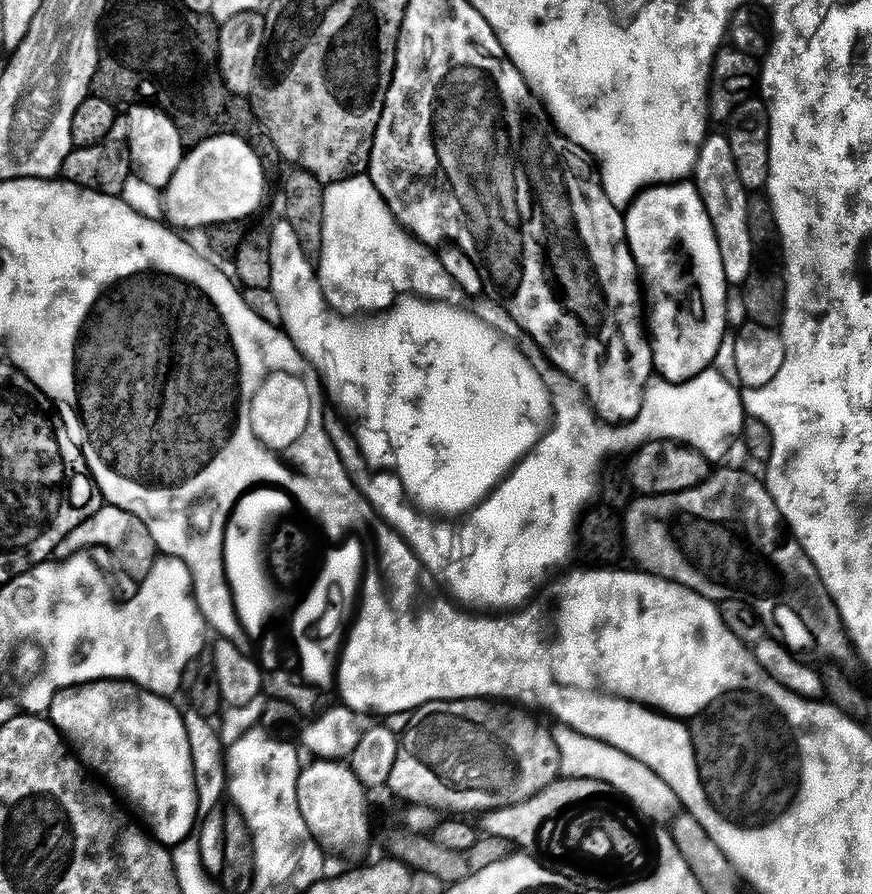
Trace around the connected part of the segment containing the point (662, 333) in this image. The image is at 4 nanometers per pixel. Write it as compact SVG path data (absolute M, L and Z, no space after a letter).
M661 182L655 186L645 187L636 192L636 201L624 212L624 225L626 232L624 238L628 240L630 254L636 263L636 270L642 285L643 295L646 297L646 308L652 311L652 324L650 320L650 343L652 345L652 363L655 371L660 372L669 384L682 384L685 380L692 380L698 374L709 371L716 360L716 351L724 344L724 331L728 328L728 291L730 285L726 274L722 270L722 254L718 250L718 238L714 234L714 226L710 222L710 214L704 205L704 197L700 189L692 182Z

